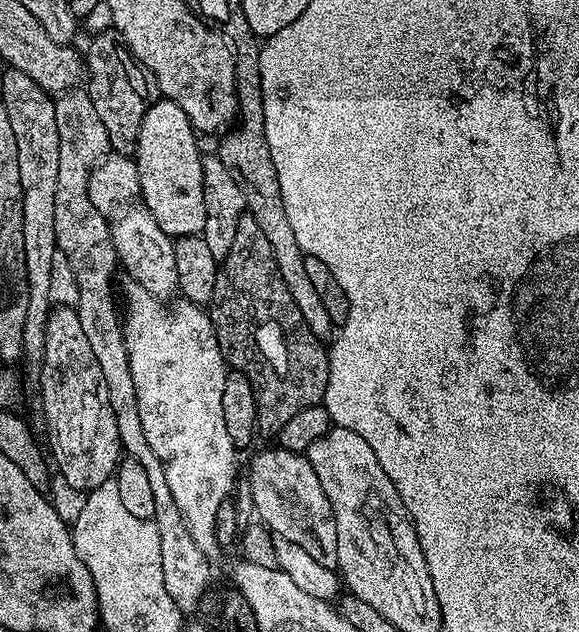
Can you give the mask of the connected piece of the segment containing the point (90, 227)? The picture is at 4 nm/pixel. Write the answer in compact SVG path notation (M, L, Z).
M72 89L62 92L54 100L57 119L57 132L60 137L58 154L58 174L56 189L56 205L54 206L54 224L56 226L56 245L58 251L65 253L69 265L73 269L73 277L77 285L77 301L73 305L81 317L81 329L85 332L93 357L97 357L97 365L101 365L101 377L105 377L105 385L109 389L109 405L113 405L113 417L117 421L117 433L126 458L138 461L145 468L149 485L153 489L153 501L157 505L153 520L157 529L157 537L161 537L161 574L165 576L165 589L169 589L169 597L184 613L195 611L199 602L207 595L207 586L211 583L211 563L207 560L208 552L189 537L189 529L185 529L185 517L181 517L181 509L173 501L173 492L169 489L169 481L165 481L163 463L153 453L149 441L145 441L145 428L141 425L141 413L137 413L137 393L133 389L133 373L129 373L129 353L123 336L123 320L120 304L115 304L115 287L111 282L115 279L117 258L108 216L99 212L97 205L89 201L89 173L95 164L108 154L109 137L105 133L105 125L101 117L97 117L97 109L93 109L91 96L83 89Z

